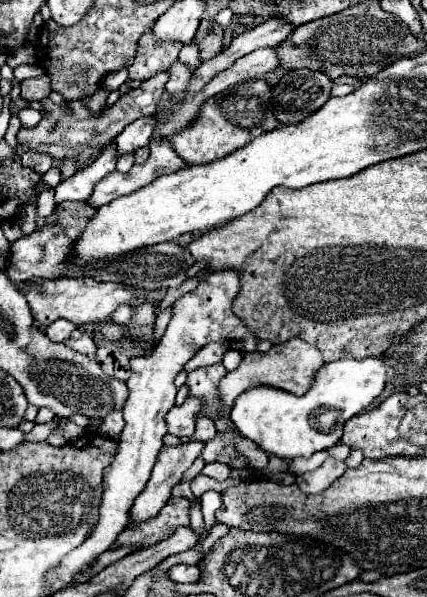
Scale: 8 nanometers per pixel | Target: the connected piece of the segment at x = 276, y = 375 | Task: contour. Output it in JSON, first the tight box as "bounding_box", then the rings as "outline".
{"bounding_box":[218,338,324,406],"outline":[[[300,338],[288,340],[284,344],[276,344],[264,354],[262,352],[246,352],[242,364],[238,366],[238,370],[228,372],[220,380],[218,388],[220,388],[222,402],[226,406],[232,406],[236,396],[240,396],[246,388],[260,386],[260,384],[282,388],[282,390],[288,390],[288,392],[292,392],[296,396],[302,396],[302,394],[306,394],[308,386],[312,386],[312,378],[316,376],[316,370],[320,370],[322,364],[324,364],[322,352],[316,346],[312,346],[308,342],[302,342]]]}

